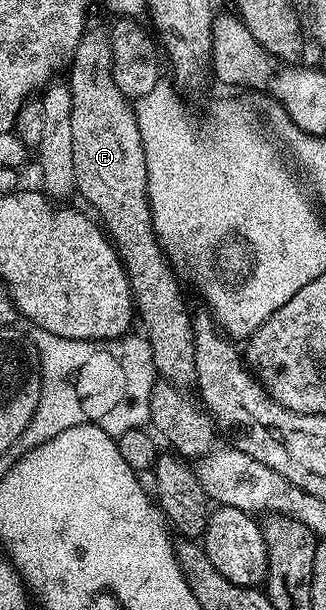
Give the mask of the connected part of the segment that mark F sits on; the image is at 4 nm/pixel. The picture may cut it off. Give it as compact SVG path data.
M89 31L77 47L77 51L69 66L69 84L71 87L71 122L73 123L73 175L75 176L75 188L78 196L83 196L93 208L99 212L98 220L101 222L102 228L105 230L108 238L115 246L115 252L119 254L123 262L123 270L127 272L127 278L131 284L131 299L133 302L134 312L143 320L142 332L147 338L149 347L153 351L153 363L155 364L156 374L162 380L168 381L170 385L175 385L181 390L186 390L195 385L197 379L197 355L195 354L195 321L191 313L187 310L187 301L183 298L184 286L181 284L180 278L174 269L171 268L171 262L167 256L163 254L163 249L159 246L159 240L155 238L155 228L151 225L151 208L149 207L149 199L147 198L147 164L145 163L145 147L141 143L141 131L137 127L137 119L132 102L125 96L121 95L121 91L117 88L117 83L113 83L113 71L111 70L111 42L106 36L103 37L99 33Z

